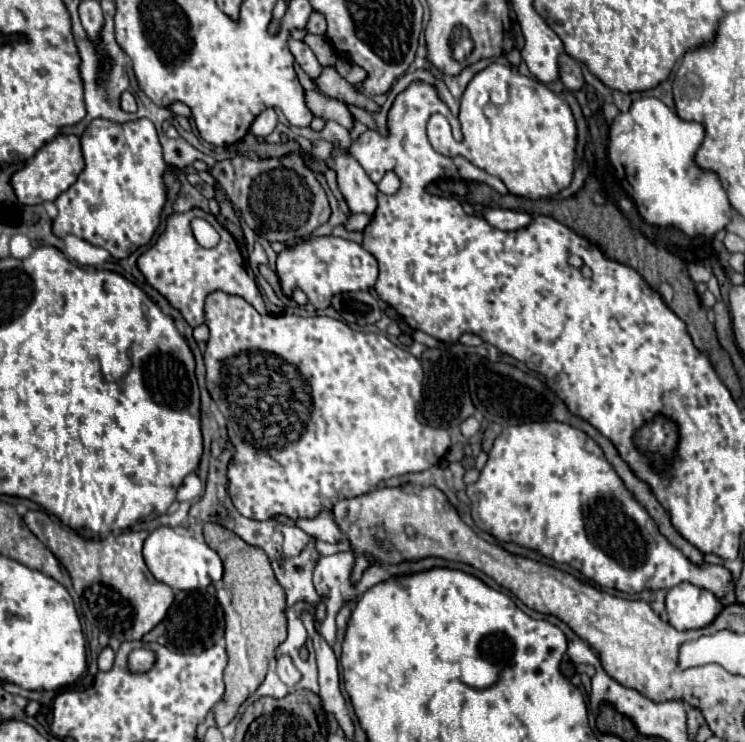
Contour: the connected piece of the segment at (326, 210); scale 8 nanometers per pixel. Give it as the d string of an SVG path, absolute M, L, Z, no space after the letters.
M239 154L217 162L211 174L225 188L247 226L267 242L303 240L331 216L327 194L301 156L289 154L285 158L257 160Z

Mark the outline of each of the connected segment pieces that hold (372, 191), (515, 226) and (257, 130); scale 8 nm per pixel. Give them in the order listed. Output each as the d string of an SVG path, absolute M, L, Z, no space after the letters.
M333 146L333 170L337 172L337 182L343 198L349 204L349 210L353 214L365 212L375 214L377 210L377 186L369 180L365 170L349 156L345 148Z
M485 210L485 218L491 226L499 230L519 230L531 224L531 216L527 212L513 212L513 210Z
M267 108L263 114L257 116L257 120L251 124L251 132L255 136L269 136L277 126L277 112L273 108Z

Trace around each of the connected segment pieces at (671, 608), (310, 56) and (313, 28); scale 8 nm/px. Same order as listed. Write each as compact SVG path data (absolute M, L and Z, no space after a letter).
M683 582L667 592L667 614L669 624L677 630L693 630L709 626L713 618L713 604L715 604L715 616L723 610L721 602L705 588L693 586L689 582Z
M291 40L289 48L291 48L291 54L295 56L297 64L315 80L319 76L319 72L321 72L321 64L317 62L313 50L303 40Z
M313 12L311 18L309 18L309 24L307 24L307 30L311 34L325 34L327 30L327 24L325 24L325 16L321 16L321 12Z

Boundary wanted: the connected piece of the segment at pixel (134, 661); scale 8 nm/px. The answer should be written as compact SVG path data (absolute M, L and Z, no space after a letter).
M145 648L133 650L129 656L131 672L147 672L153 666L153 662L155 662L155 654L151 650L145 650Z

